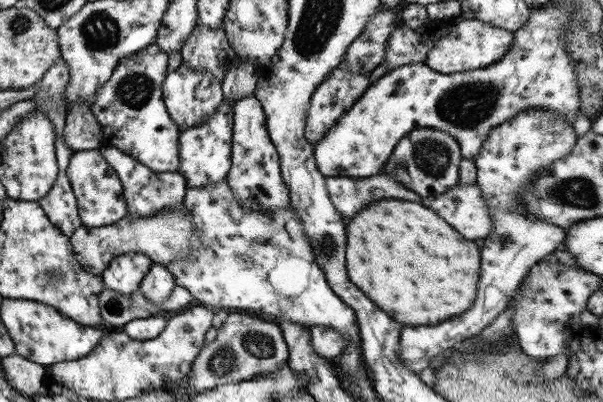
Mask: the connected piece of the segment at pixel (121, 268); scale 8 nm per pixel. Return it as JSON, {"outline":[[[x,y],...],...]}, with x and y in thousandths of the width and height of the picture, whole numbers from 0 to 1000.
{"outline":[[[237,629],[197,634],[167,692],[174,699],[174,716],[219,736],[222,724],[232,719],[237,694],[255,659],[249,639]]]}

